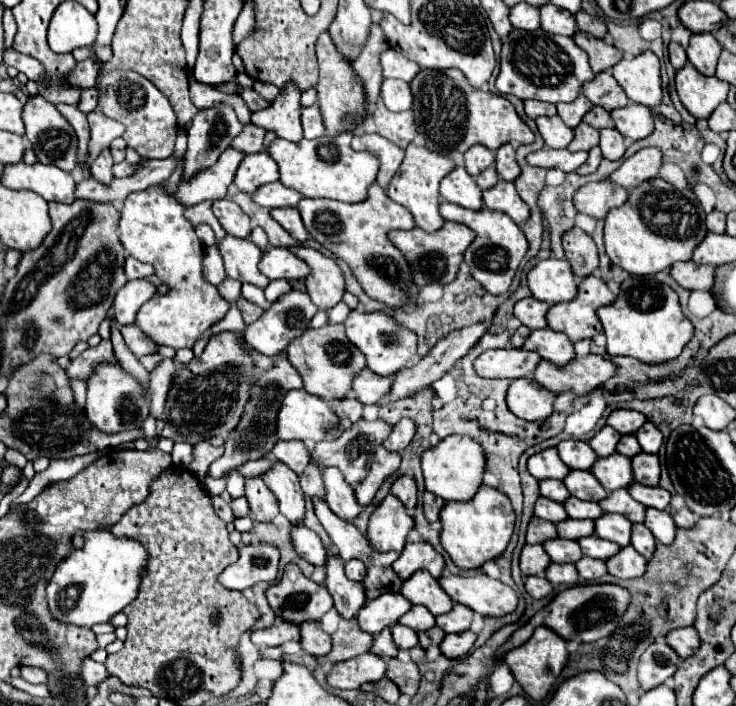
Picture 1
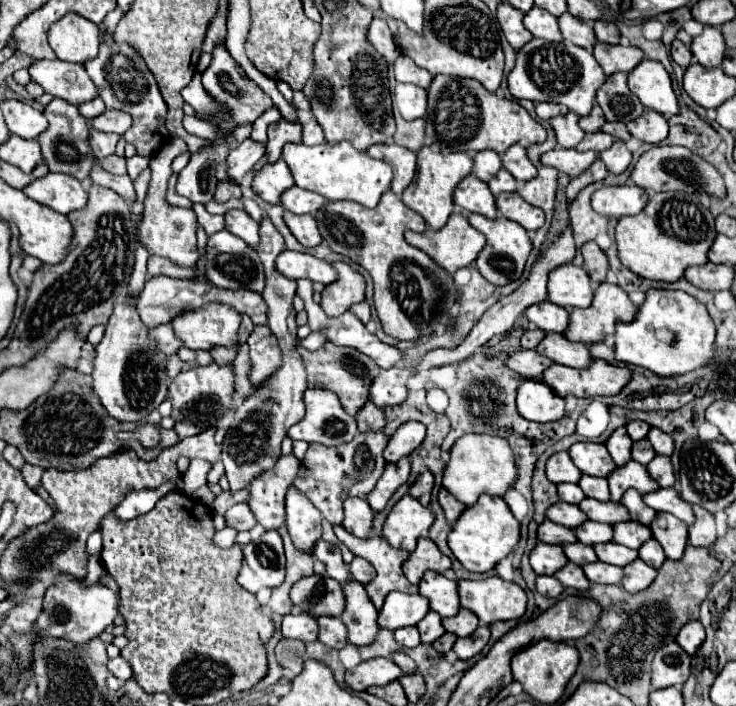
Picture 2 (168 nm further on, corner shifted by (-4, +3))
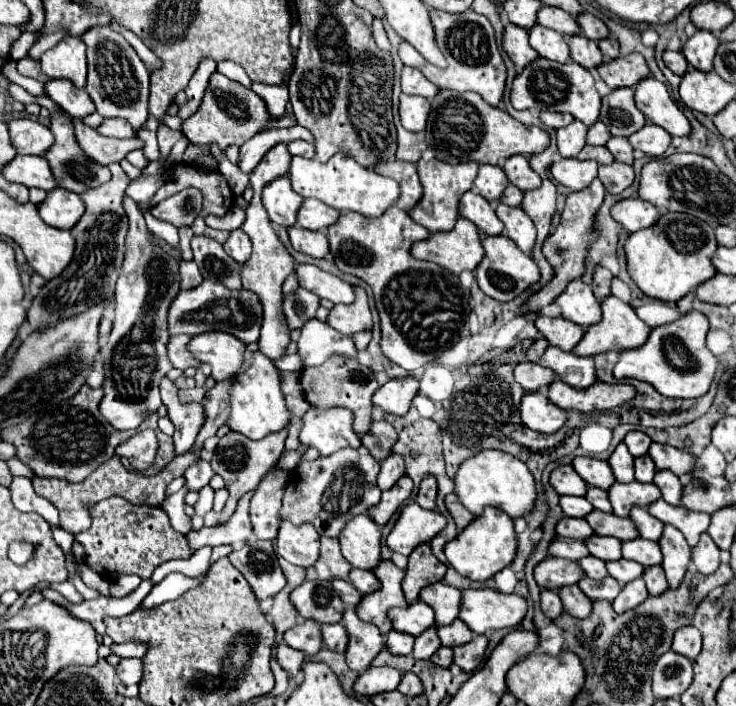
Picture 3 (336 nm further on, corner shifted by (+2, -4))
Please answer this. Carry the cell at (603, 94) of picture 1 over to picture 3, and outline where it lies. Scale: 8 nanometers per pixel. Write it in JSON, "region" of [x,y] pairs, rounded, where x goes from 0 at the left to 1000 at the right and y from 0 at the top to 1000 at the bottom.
{"region":[[[842,123],[818,137],[815,171],[826,180],[832,191],[853,194],[864,188],[878,174],[878,169],[861,149],[861,126]]]}

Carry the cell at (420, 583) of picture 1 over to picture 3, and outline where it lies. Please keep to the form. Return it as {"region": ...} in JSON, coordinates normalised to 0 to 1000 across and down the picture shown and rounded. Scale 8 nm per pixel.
{"region":[[[606,826],[579,829],[571,837],[571,848],[582,854],[592,868],[592,885],[611,885],[625,865],[625,837]]]}

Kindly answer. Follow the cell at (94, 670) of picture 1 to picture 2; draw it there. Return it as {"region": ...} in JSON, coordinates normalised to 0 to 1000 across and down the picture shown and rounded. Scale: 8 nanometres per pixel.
{"region":[[[166,929],[149,935],[149,938],[147,938],[147,946],[149,946],[149,952],[152,952],[160,963],[177,963],[177,960],[179,960],[179,946],[177,946],[177,941],[174,941],[171,935],[166,935]]]}

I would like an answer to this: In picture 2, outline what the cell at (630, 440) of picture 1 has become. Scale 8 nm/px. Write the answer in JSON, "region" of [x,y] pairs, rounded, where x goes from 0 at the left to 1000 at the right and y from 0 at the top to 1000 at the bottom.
{"region":[[[880,623],[861,626],[861,632],[859,632],[859,649],[864,654],[870,654],[870,657],[878,660],[889,646],[891,646],[891,640],[889,640],[889,635],[886,635],[886,629]]]}

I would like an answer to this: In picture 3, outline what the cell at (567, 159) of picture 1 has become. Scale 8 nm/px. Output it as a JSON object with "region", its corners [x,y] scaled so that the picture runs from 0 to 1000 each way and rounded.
{"region":[[[761,225],[750,231],[750,251],[777,271],[788,271],[804,259],[810,251],[813,231],[810,228],[788,228],[788,225]]]}

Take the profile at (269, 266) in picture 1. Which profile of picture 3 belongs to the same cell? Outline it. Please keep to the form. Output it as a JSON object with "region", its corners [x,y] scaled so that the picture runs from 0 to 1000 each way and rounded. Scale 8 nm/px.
{"region":[[[405,373],[402,392],[405,392],[408,407],[429,415],[432,421],[443,421],[451,429],[478,429],[481,426],[481,412],[476,401],[459,395],[451,387],[432,381],[429,375]]]}

